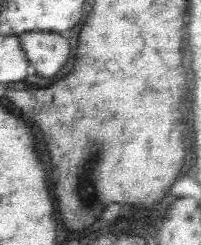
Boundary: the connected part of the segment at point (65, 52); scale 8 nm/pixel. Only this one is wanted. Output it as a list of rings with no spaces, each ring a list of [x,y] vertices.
[[[28,33],[19,38],[23,54],[40,79],[54,79],[70,57],[68,39],[53,33]]]

